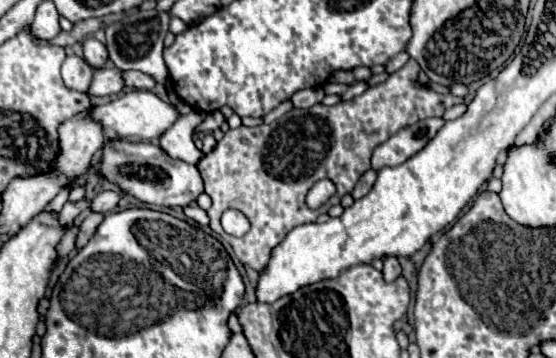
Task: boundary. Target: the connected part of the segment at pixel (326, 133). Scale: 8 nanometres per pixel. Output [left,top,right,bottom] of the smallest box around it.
[196,60,464,272]

